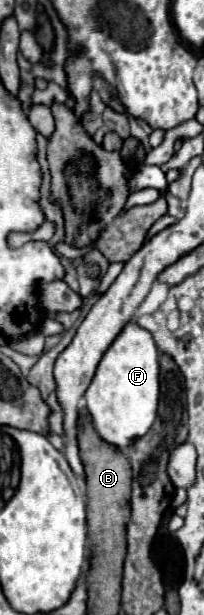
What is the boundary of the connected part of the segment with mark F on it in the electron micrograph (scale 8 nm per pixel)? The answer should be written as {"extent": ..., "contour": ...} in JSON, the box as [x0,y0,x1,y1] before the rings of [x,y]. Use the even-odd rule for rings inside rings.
{"extent":[87,320,159,450],"contour":[[[129,320],[113,344],[103,354],[93,382],[87,392],[87,410],[93,416],[93,424],[97,434],[125,450],[135,438],[147,434],[157,418],[159,404],[159,352],[153,336],[141,328],[137,322]]]}

